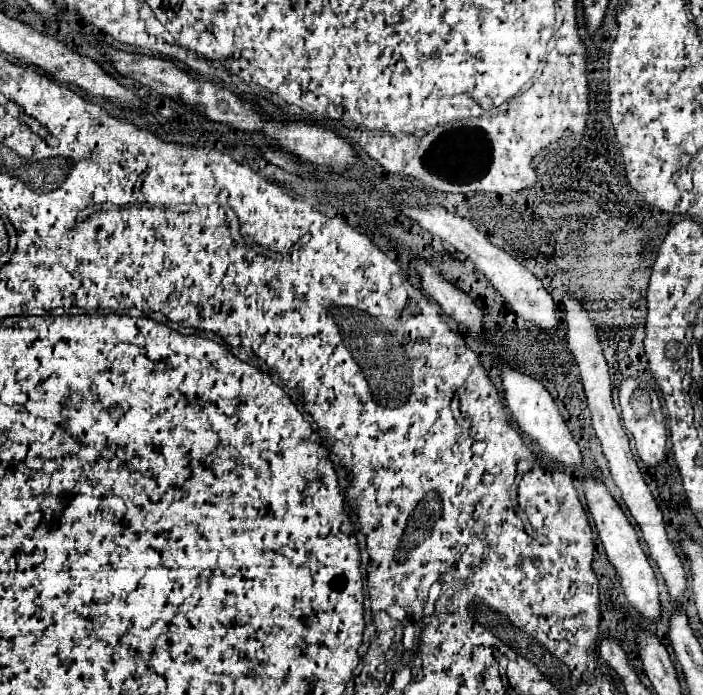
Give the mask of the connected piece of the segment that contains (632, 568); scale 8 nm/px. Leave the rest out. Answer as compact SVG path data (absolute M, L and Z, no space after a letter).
M586 478L584 486L586 486L586 502L588 502L590 516L596 524L598 536L606 548L610 564L618 572L620 586L622 586L622 590L630 602L630 606L636 608L650 624L656 624L660 620L660 614L662 614L660 612L660 598L658 598L658 580L656 580L656 574L654 574L654 568L652 568L648 556L642 550L636 528L630 524L630 520L626 518L626 514L618 506L618 502L608 494L608 490L602 482Z

